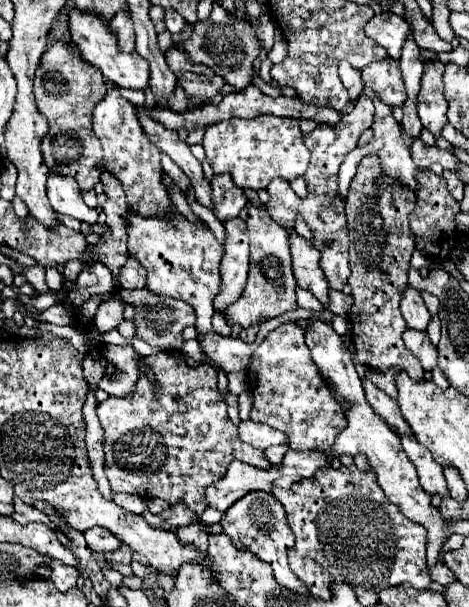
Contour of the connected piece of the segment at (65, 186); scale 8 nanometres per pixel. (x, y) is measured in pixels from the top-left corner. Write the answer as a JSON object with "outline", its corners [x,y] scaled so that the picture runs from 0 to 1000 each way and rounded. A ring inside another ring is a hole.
{"outline":[[[107,287],[102,300],[98,300],[98,313],[102,313],[107,336],[124,353],[154,356],[154,359],[183,366],[192,372],[209,369],[209,346],[196,346],[179,336],[158,293]]]}

